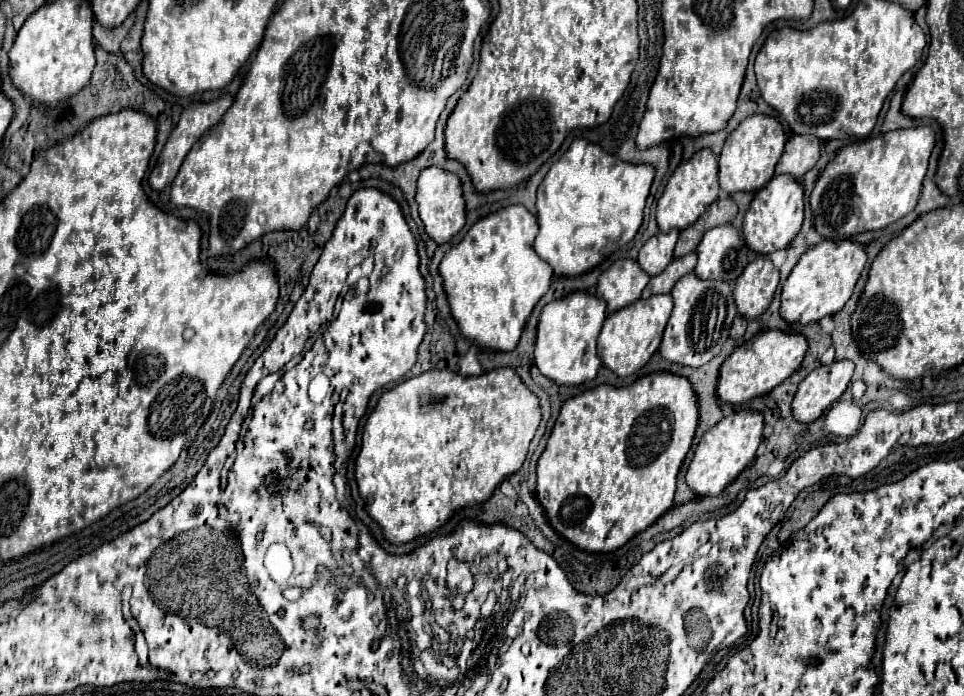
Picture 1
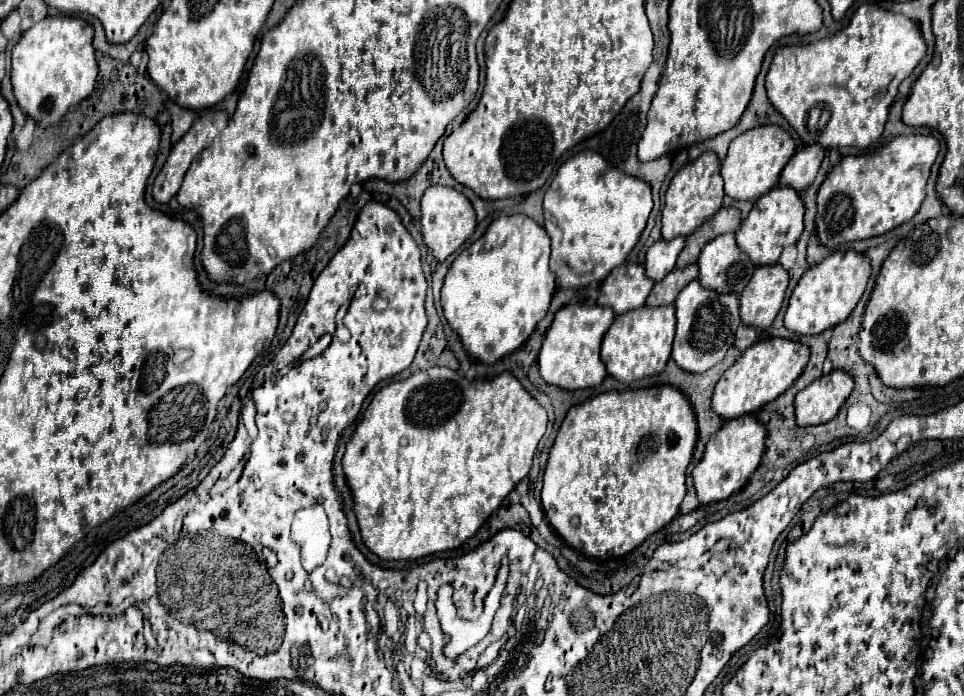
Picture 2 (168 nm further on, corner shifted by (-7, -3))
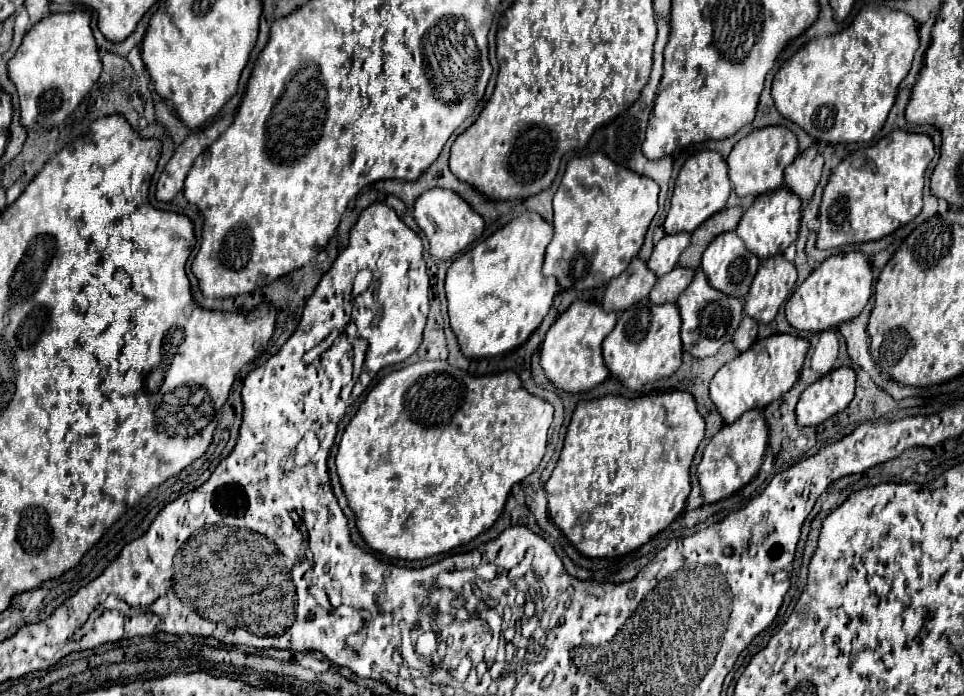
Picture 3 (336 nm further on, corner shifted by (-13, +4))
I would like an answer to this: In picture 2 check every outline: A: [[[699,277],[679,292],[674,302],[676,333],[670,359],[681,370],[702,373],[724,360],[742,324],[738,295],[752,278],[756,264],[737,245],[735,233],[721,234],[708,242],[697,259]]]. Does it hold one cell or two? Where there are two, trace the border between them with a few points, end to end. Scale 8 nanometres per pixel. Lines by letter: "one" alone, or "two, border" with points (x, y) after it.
A: two, border (698, 279), (705, 287), (711, 287), (719, 292), (732, 292), (737, 295)

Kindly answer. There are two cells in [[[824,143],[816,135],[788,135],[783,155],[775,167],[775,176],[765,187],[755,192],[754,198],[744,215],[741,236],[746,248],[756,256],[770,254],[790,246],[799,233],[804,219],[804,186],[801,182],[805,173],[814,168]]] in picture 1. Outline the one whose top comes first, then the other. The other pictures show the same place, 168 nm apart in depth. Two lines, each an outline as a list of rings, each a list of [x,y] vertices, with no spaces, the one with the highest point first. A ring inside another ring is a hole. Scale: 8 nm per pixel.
[[[788,135],[775,175],[791,175],[796,180],[802,180],[804,174],[817,164],[823,144],[816,135]]]
[[[775,175],[765,187],[755,192],[744,215],[741,231],[746,248],[752,255],[769,256],[790,246],[803,225],[805,189],[802,184],[791,175]]]

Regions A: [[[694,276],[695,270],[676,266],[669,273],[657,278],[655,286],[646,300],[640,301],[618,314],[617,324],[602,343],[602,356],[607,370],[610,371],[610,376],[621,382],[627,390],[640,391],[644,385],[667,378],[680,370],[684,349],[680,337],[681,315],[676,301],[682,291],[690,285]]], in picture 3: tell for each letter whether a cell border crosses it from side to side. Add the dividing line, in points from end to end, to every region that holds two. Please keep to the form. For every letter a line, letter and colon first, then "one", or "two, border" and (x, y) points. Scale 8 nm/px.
A: two, border (647, 299), (657, 304), (662, 302), (675, 303)

